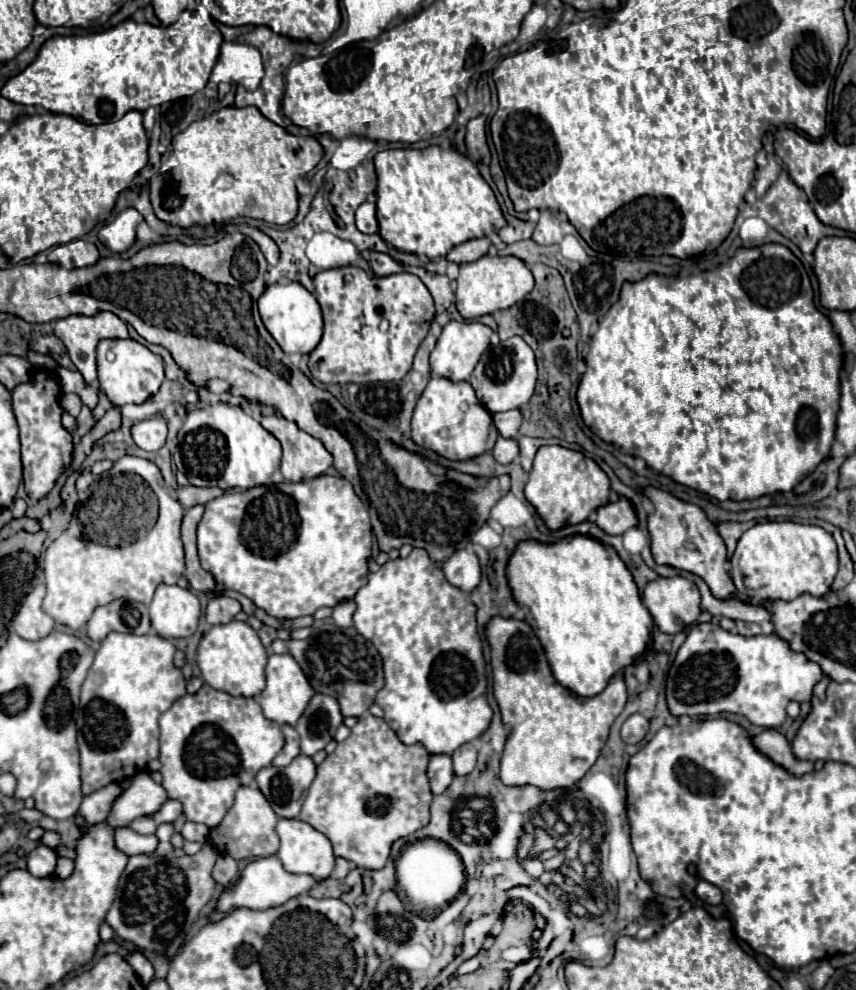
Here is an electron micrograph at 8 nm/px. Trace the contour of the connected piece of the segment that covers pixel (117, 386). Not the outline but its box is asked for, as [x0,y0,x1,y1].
[95,338,165,406]

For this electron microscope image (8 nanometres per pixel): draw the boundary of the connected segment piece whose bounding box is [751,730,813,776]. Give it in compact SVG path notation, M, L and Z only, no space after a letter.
M763 730L761 734L753 736L751 742L761 754L765 754L771 762L785 768L793 776L803 776L813 770L813 762L803 762L793 756L785 736L779 734L777 730Z

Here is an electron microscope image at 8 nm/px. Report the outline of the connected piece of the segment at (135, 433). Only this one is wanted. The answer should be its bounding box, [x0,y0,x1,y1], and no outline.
[131,416,167,450]

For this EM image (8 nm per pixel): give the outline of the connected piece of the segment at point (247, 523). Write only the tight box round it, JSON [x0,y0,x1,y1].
[197,476,371,620]

